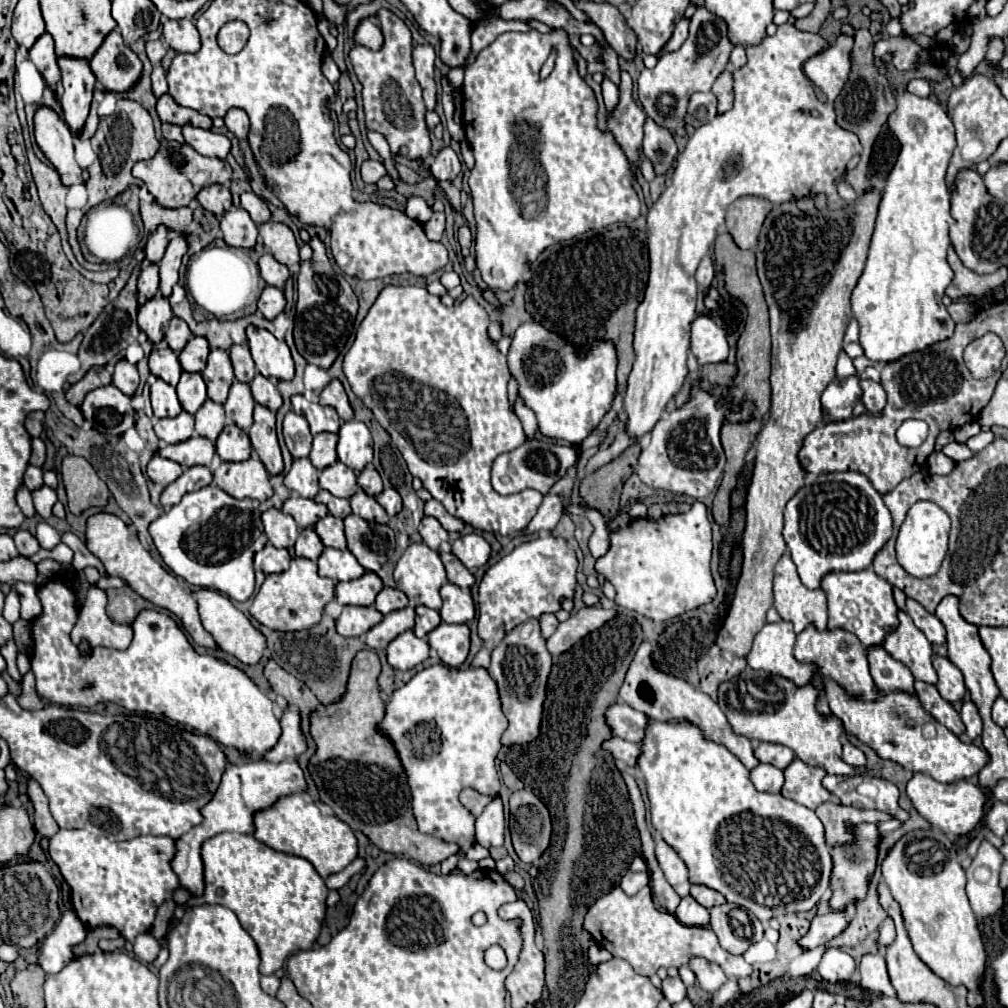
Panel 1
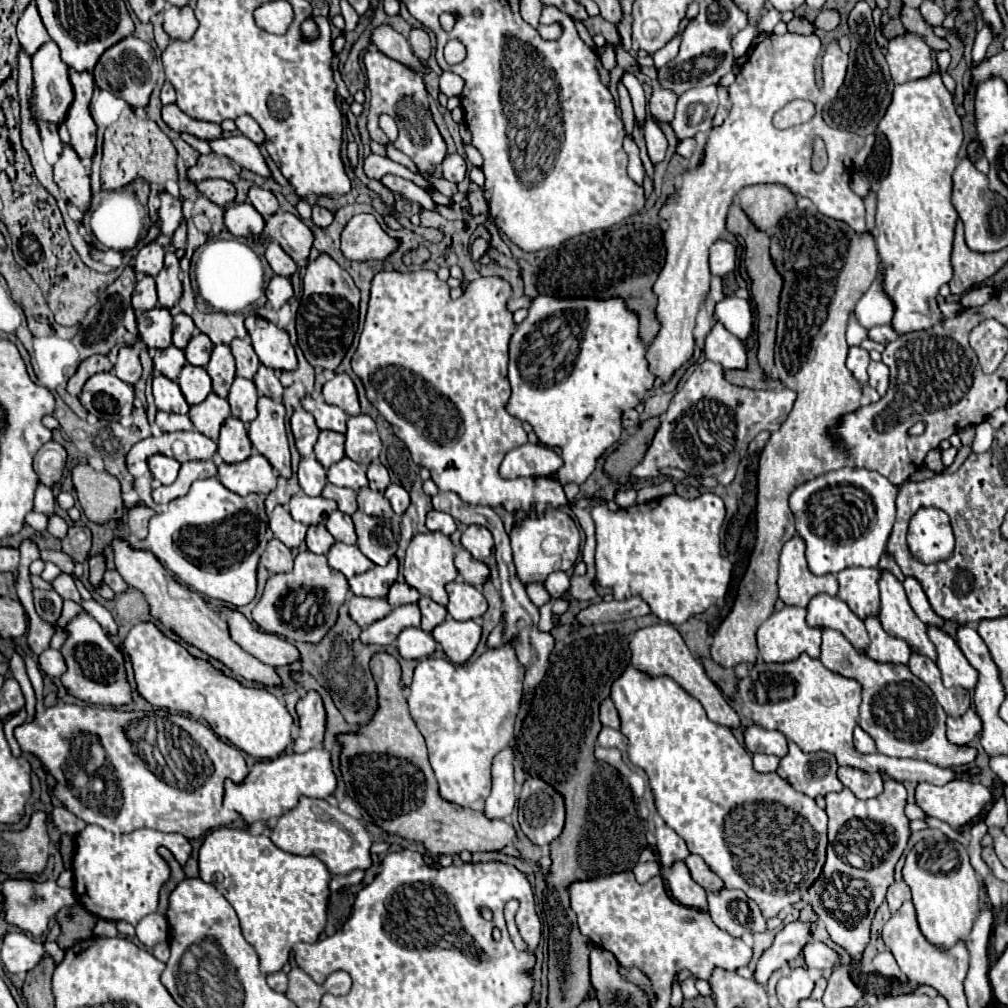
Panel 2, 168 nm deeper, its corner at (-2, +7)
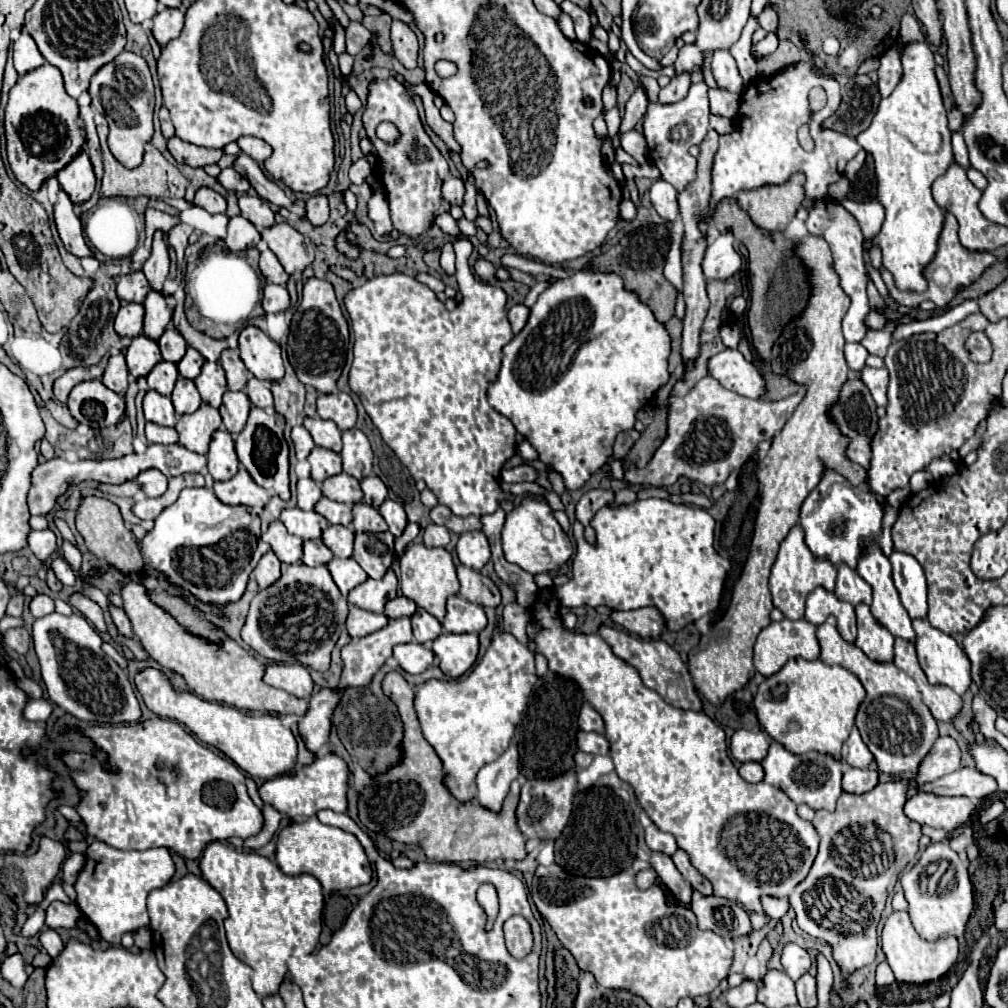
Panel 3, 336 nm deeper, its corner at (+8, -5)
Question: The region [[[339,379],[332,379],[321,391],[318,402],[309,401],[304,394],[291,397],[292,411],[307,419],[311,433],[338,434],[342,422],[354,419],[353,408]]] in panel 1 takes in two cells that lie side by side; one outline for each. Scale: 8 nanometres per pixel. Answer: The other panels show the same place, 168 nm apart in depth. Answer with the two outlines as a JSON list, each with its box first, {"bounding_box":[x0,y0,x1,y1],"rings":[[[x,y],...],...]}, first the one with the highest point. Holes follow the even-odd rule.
[{"bounding_box":[318,379,354,422],"rings":[[[332,379],[318,397],[319,405],[329,406],[335,409],[342,422],[354,419],[353,408],[345,392],[341,381],[339,379]]]},{"bounding_box":[291,394,342,434],"rings":[[[295,394],[291,397],[292,411],[307,419],[311,433],[331,432],[338,434],[342,425],[335,409],[329,406],[319,405],[319,402],[309,401],[304,394]]]}]

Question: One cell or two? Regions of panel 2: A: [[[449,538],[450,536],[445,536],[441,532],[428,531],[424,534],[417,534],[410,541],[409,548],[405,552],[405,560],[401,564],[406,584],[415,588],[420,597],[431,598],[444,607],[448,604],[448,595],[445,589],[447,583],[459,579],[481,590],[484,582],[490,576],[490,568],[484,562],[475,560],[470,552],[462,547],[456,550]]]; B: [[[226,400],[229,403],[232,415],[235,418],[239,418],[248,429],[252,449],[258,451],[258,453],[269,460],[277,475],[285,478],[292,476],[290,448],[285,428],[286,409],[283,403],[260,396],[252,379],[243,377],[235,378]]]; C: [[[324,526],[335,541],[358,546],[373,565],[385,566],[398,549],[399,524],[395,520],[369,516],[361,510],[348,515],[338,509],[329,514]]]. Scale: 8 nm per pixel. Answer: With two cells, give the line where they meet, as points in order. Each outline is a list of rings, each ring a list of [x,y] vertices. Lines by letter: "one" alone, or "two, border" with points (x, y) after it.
A: two, border (455, 549), (453, 564), (459, 578)
B: two, border (260, 396), (255, 404), (257, 413), (247, 427)
C: two, border (352, 515), (351, 519), (357, 538), (356, 544)

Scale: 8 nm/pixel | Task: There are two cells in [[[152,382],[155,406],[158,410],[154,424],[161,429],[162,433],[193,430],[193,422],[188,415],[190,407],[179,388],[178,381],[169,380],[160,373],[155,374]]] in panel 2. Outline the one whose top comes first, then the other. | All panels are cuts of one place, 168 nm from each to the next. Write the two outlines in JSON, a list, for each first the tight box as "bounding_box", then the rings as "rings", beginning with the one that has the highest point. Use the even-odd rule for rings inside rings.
[{"bounding_box":[152,374,190,414],"rings":[[[155,374],[152,381],[155,406],[158,411],[188,414],[190,407],[179,388],[178,381],[169,380],[163,374]]]},{"bounding_box":[154,411,193,433],"rings":[[[158,411],[154,421],[162,433],[193,430],[193,422],[188,414]]]}]

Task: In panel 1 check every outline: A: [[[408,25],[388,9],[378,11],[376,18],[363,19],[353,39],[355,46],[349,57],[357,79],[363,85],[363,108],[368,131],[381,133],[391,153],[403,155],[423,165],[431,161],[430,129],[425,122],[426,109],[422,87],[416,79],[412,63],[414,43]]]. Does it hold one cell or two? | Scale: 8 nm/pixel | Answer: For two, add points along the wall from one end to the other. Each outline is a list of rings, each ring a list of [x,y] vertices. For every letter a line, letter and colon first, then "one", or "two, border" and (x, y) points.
A: two, border (375, 18), (383, 35), (382, 46), (373, 51), (358, 43), (355, 44)

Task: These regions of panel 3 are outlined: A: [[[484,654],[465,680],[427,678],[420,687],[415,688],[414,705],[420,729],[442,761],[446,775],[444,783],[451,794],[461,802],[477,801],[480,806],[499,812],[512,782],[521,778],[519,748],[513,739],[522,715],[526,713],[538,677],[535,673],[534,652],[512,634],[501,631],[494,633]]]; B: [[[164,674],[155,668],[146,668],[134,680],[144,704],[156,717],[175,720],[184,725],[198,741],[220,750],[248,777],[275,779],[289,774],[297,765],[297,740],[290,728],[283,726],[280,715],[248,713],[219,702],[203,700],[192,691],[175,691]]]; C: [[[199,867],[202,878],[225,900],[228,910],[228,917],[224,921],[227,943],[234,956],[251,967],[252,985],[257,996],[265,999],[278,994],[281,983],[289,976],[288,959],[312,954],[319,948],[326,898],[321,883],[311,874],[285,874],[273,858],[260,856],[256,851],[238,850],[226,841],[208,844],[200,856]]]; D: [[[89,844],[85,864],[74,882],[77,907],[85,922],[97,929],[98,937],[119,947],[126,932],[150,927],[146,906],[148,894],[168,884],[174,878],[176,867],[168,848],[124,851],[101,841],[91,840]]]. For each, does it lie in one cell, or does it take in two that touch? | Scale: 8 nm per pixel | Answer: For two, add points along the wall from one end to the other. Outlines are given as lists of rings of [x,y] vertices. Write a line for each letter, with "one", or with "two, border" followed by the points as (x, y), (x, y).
A: two, border (512, 741), (495, 759), (488, 762), (475, 775), (476, 800)
B: one
C: one
D: one

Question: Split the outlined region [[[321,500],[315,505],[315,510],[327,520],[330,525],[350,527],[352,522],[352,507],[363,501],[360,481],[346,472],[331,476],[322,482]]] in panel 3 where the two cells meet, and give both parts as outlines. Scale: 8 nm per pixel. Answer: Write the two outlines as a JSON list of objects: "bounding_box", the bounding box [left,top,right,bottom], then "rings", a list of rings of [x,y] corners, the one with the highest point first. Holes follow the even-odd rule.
[{"bounding_box":[322,472,364,507],"rings":[[[341,472],[341,474],[324,480],[322,482],[322,494],[329,500],[349,504],[351,507],[357,502],[362,502],[364,497],[360,481],[346,472]]]},{"bounding_box":[314,497,352,527],"rings":[[[321,497],[314,508],[318,514],[324,516],[330,525],[350,527],[352,522],[352,507],[342,502],[334,502],[327,497]]]}]

